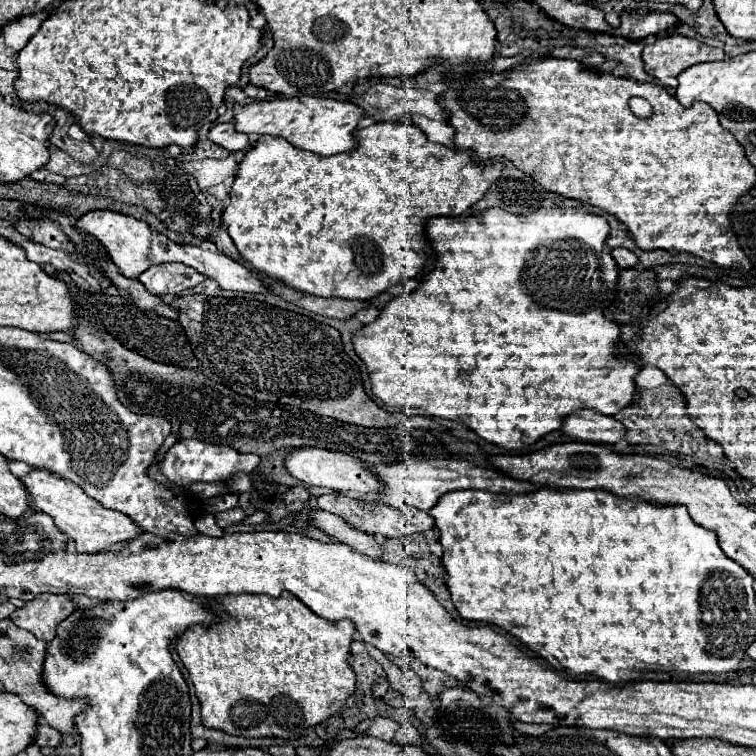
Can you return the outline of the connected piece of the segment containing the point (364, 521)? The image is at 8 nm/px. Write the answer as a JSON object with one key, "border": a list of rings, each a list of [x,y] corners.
{"border":[[[339,493],[321,495],[321,497],[319,497],[319,507],[321,507],[323,511],[329,511],[329,513],[333,513],[333,515],[343,517],[349,525],[353,525],[355,529],[359,529],[359,531],[363,531],[363,533],[369,533],[369,535],[405,537],[405,535],[421,533],[421,531],[433,527],[433,519],[431,519],[431,515],[425,513],[425,511],[411,509],[409,513],[403,513],[403,511],[395,511],[395,509],[391,509],[391,507],[375,507],[373,511],[369,511],[369,509],[363,509],[363,507],[361,507],[361,501],[351,499],[351,497],[345,497],[345,495],[339,495]]]}

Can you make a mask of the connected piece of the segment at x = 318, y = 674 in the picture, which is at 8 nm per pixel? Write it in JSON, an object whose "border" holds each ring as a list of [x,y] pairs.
{"border":[[[289,591],[281,593],[281,597],[267,597],[267,595],[223,595],[217,601],[209,601],[209,605],[215,609],[217,621],[213,625],[193,625],[185,633],[177,637],[175,651],[179,653],[179,659],[183,661],[185,669],[189,671],[189,677],[195,685],[197,699],[201,701],[201,719],[205,727],[225,731],[229,735],[243,735],[243,737],[283,737],[283,739],[297,739],[305,733],[307,727],[313,727],[321,723],[323,719],[335,715],[343,705],[345,699],[355,691],[355,673],[351,671],[351,653],[349,645],[353,641],[355,625],[349,619],[341,621],[327,621],[317,617],[309,607],[305,607],[299,599],[295,599]]]}

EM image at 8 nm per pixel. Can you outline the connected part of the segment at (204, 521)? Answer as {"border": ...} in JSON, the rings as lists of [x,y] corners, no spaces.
{"border":[[[203,515],[203,517],[195,519],[195,529],[203,535],[223,535],[223,531],[217,527],[213,515]]]}

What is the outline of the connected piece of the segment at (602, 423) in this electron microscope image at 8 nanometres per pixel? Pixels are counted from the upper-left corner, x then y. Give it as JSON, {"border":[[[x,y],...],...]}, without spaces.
{"border":[[[593,409],[573,411],[571,415],[567,415],[563,419],[561,431],[573,439],[603,445],[613,445],[625,435],[625,427],[619,421]]]}

